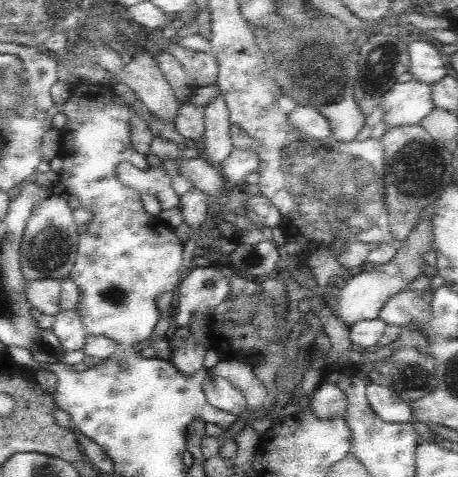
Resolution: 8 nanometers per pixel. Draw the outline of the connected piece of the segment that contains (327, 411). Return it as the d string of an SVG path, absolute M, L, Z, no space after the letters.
M318 382L312 390L309 407L322 420L343 417L347 409L346 395L333 382Z

